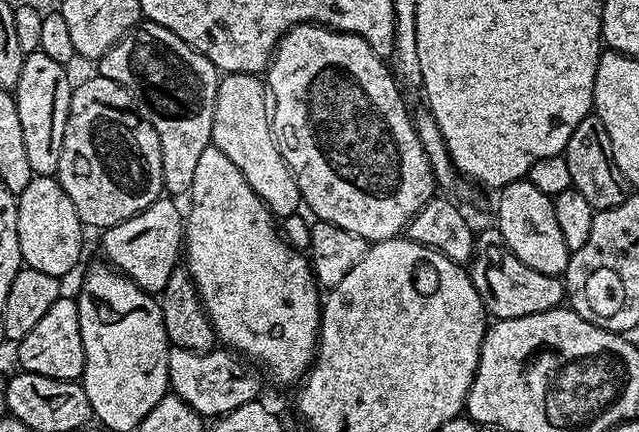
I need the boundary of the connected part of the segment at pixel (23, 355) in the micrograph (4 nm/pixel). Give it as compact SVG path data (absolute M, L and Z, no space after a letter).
M62 297L43 313L43 317L35 324L35 329L27 333L16 344L17 359L20 370L39 373L52 379L80 380L85 372L85 354L83 353L83 337L79 333L79 309L73 297Z

